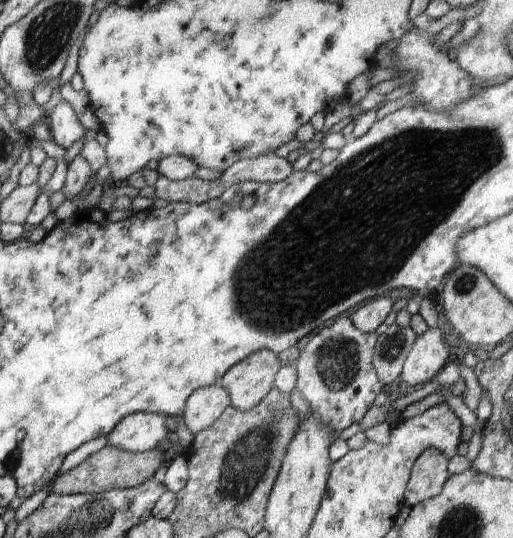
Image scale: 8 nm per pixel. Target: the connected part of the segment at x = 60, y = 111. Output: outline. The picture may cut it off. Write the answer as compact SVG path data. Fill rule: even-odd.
M66 101L54 106L46 119L52 140L63 149L70 148L74 142L82 140L86 134L86 128L78 120L79 114Z

